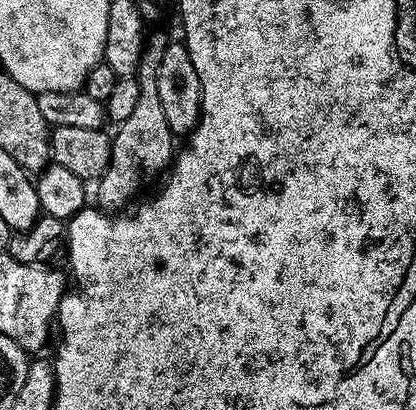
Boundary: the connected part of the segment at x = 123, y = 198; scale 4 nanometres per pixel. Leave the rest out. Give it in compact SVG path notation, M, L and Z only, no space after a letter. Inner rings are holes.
M156 31L147 36L144 44L144 52L140 58L138 78L140 81L139 95L134 110L126 121L117 126L117 133L113 134L111 147L111 160L103 175L100 176L97 185L95 202L106 213L118 213L125 210L137 193L142 181L143 173L146 175L163 174L173 163L176 148L170 125L167 124L166 113L162 110L162 101L158 94L158 69L162 65L164 51L168 48L169 36Z

